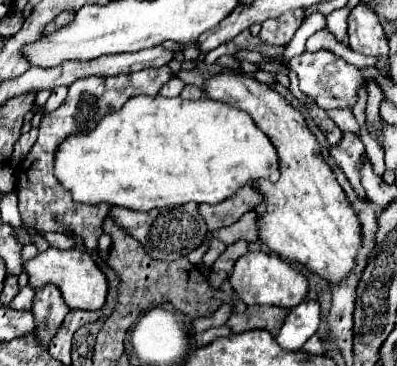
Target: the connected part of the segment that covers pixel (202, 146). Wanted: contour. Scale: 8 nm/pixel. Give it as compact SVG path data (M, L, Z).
M133 96L125 102L125 106L117 112L111 112L107 116L103 116L99 120L99 124L95 126L93 132L89 134L79 134L79 136L69 136L57 150L55 156L55 176L59 178L59 182L71 192L75 202L83 202L83 204L99 204L99 202L107 202L111 206L123 206L123 208L131 208L131 210L153 210L153 208L165 208L165 206L179 206L185 202L197 202L197 204L219 204L227 198L233 196L233 192L239 192L239 188L253 184L261 178L275 182L279 178L279 156L275 146L271 144L269 136L265 136L257 124L251 120L251 116L243 110L237 110L229 104L211 100L211 98L199 98L199 100L181 100L177 98L163 98L163 96Z

